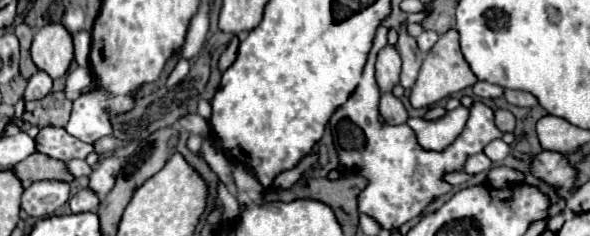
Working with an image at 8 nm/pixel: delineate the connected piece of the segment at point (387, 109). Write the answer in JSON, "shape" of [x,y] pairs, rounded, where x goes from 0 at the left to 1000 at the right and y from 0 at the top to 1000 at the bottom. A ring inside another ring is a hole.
{"shape":[[[649,390],[646,398],[646,432],[642,432],[642,483],[656,525],[686,525],[690,517],[690,475],[683,458],[683,441],[676,432],[676,415],[669,415],[663,390]]]}

